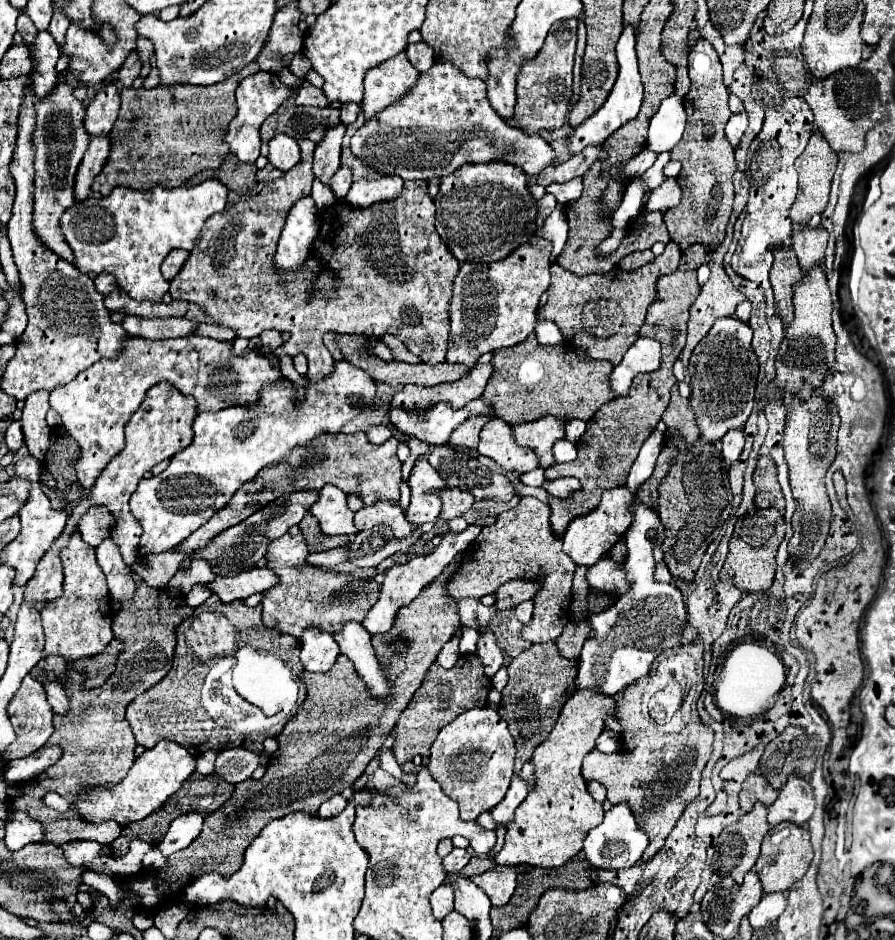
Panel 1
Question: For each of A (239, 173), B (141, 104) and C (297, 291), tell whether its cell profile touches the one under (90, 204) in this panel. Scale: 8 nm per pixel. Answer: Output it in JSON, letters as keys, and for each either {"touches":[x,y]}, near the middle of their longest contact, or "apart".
{"A":{"touches":[209,179]},"B":{"touches":[143,190]},"C":{"touches":[203,226]}}

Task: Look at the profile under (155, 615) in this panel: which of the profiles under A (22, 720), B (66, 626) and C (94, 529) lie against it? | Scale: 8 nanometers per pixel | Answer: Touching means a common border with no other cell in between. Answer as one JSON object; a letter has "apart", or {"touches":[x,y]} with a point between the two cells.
{"A":{"touches":[52,731]},"B":{"touches":[111,626]},"C":"apart"}

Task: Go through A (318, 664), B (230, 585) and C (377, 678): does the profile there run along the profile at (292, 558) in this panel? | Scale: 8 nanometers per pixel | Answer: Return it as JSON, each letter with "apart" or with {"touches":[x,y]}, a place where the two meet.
{"A":{"touches":[316,628]},"B":{"touches":[274,574]},"C":{"touches":[346,622]}}

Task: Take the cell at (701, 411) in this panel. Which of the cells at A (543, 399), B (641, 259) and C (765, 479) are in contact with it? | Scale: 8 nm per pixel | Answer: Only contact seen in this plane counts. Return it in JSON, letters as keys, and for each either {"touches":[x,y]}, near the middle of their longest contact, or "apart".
{"A":"apart","B":"apart","C":"apart"}

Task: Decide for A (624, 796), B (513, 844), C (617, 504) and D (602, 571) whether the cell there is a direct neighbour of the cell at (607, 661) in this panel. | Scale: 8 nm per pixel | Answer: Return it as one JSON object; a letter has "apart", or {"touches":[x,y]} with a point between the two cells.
{"A":{"touches":[630,684]},"B":{"touches":[598,690]},"C":{"touches":[628,509]},"D":{"touches":[627,579]}}

